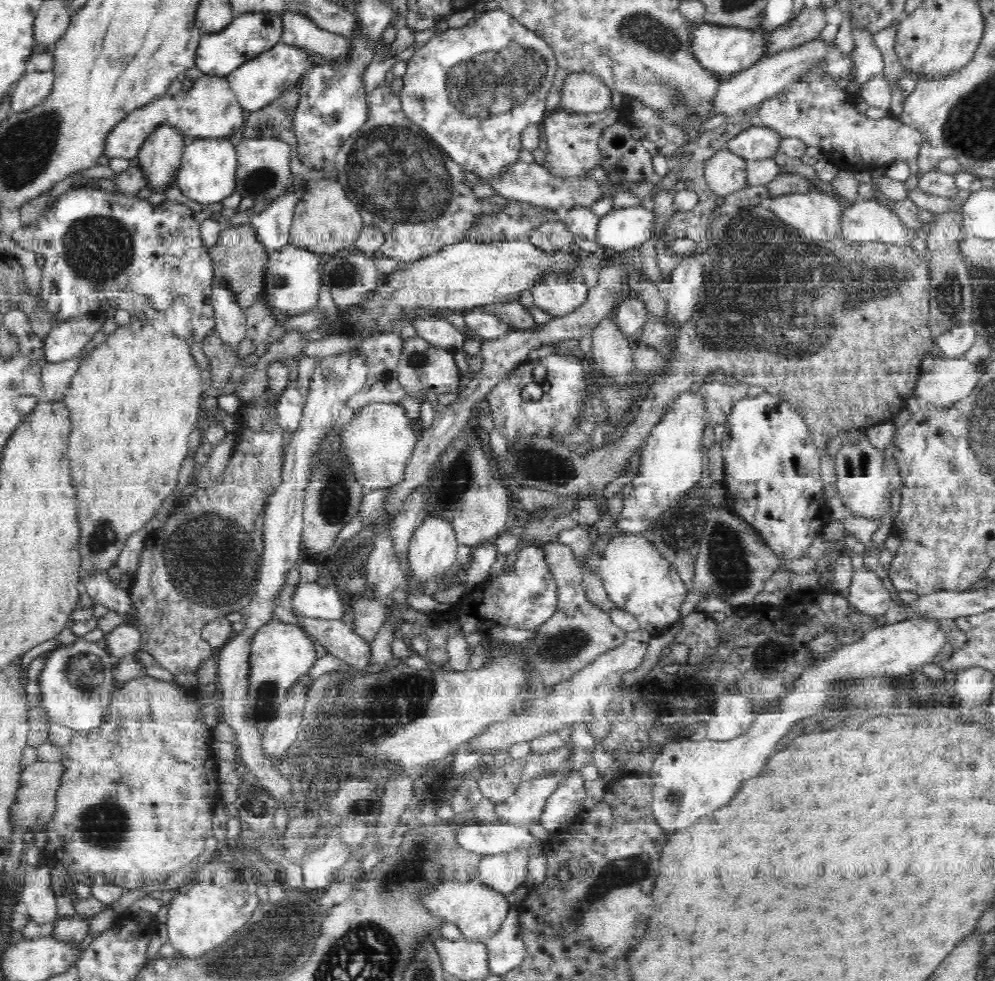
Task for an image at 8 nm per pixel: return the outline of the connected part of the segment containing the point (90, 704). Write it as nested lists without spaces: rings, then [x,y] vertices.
[[[82,636],[72,644],[58,644],[45,655],[46,662],[38,681],[42,697],[40,706],[44,708],[48,720],[76,730],[88,730],[102,723],[112,691],[117,687],[113,684],[112,656]]]

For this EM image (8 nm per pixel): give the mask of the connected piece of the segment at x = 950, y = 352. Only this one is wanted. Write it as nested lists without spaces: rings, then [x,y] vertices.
[[[974,323],[953,326],[937,337],[937,344],[944,357],[959,358],[975,343],[976,328]]]

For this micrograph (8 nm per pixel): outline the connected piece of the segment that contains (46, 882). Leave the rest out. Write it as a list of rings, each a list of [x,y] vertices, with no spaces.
[[[46,868],[30,870],[26,874],[26,884],[22,888],[22,902],[26,906],[26,914],[32,923],[53,923],[60,918],[56,913],[54,892],[50,886],[50,876]]]

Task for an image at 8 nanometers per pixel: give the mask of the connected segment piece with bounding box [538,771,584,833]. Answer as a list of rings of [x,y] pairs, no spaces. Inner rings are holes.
[[[573,771],[570,779],[548,797],[539,823],[550,833],[563,830],[580,814],[584,801],[584,779]]]

